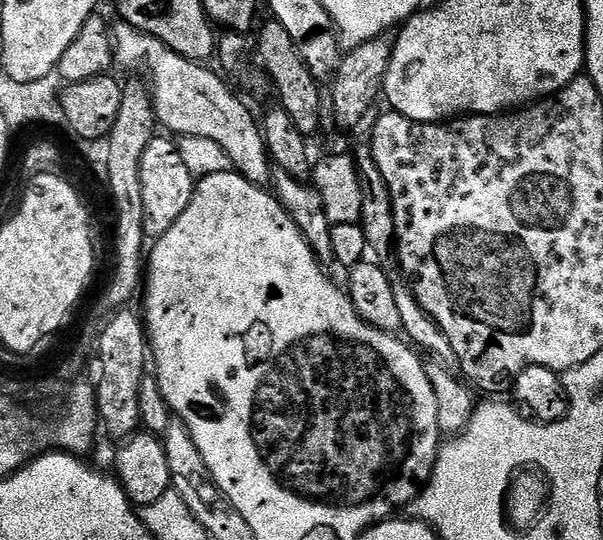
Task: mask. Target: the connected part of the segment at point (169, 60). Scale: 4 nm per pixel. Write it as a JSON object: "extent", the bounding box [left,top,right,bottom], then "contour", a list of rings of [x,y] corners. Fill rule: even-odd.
{"extent":[111,21,274,188],"contour":[[[117,21],[111,27],[111,32],[114,62],[117,67],[125,66],[128,70],[144,70],[148,66],[148,78],[152,81],[150,93],[152,106],[156,109],[156,120],[163,129],[165,126],[169,130],[165,130],[169,135],[214,140],[214,144],[218,144],[222,152],[230,156],[232,170],[241,174],[247,182],[253,182],[255,186],[264,188],[273,181],[274,163],[268,156],[261,123],[248,111],[247,104],[214,71],[207,70],[209,68],[207,65],[191,62],[181,54],[175,54],[165,42],[158,40],[153,34],[142,33],[128,22]]]}

